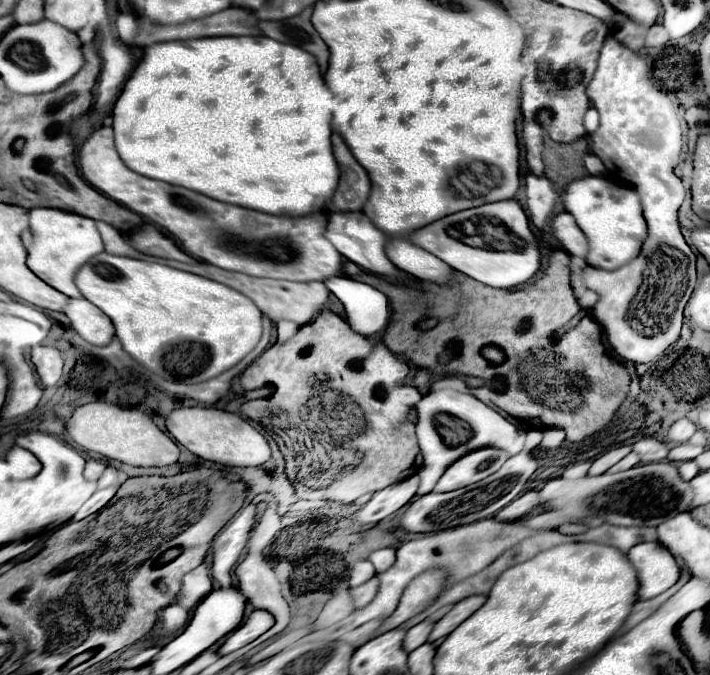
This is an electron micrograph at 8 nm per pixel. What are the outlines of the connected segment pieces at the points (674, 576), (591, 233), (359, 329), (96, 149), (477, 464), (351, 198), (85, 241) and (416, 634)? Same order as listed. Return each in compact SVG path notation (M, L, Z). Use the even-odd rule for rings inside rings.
M639 543L629 549L627 559L637 571L639 599L653 599L679 579L679 565L661 543Z
M579 177L573 179L563 191L563 207L571 213L589 241L587 263L595 269L613 271L629 263L641 251L647 237L647 221L643 217L641 201L633 187L613 183L605 177Z
M333 275L323 281L325 287L343 303L349 325L359 335L375 335L389 321L385 295L365 283L349 281L349 277Z
M99 127L81 147L79 151L79 167L83 177L89 185L97 187L103 195L111 197L113 201L125 205L127 209L139 213L145 219L145 197L147 197L147 177L141 177L139 173L125 167L121 157L115 151L113 145L113 129L111 127Z
M495 447L471 451L465 457L461 457L459 461L455 461L443 473L443 477L435 485L435 491L445 493L445 491L455 491L455 489L467 487L471 483L477 483L477 481L493 475L495 471L499 471L507 459L509 459L509 453L505 453L503 449L495 449Z
M337 133L331 135L331 143L333 143L335 159L341 169L341 179L339 179L339 187L333 195L329 209L331 211L335 211L335 209L337 211L361 211L369 197L369 191L371 191L369 175L357 163L357 159L351 155L349 147Z
M31 209L29 215L33 245L29 249L27 267L39 279L65 293L67 297L81 297L81 291L75 285L75 275L85 265L85 261L97 253L103 253L103 239L95 227L95 221L61 209Z
M423 621L415 627L411 627L403 639L403 649L409 653L413 649L417 649L419 645L423 645L427 641L427 635L429 635L429 629L433 629L433 623L431 621Z

